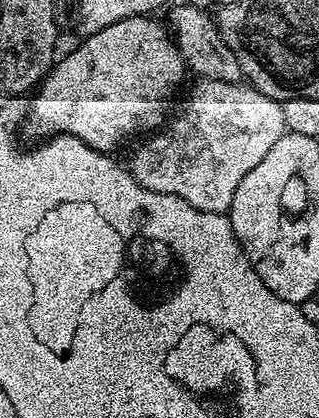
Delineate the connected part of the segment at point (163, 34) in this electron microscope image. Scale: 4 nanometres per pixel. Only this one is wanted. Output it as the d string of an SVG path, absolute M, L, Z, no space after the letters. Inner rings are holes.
M152 16L123 18L87 35L81 46L74 47L64 59L60 58L31 95L33 98L28 106L28 114L33 128L52 136L73 134L90 148L112 152L115 146L122 145L135 134L143 135L163 127L160 125L164 122L168 101L171 100L176 85L186 75L186 63L180 56L180 47L176 45L169 27L165 23L163 26L162 23L155 22L156 20Z

